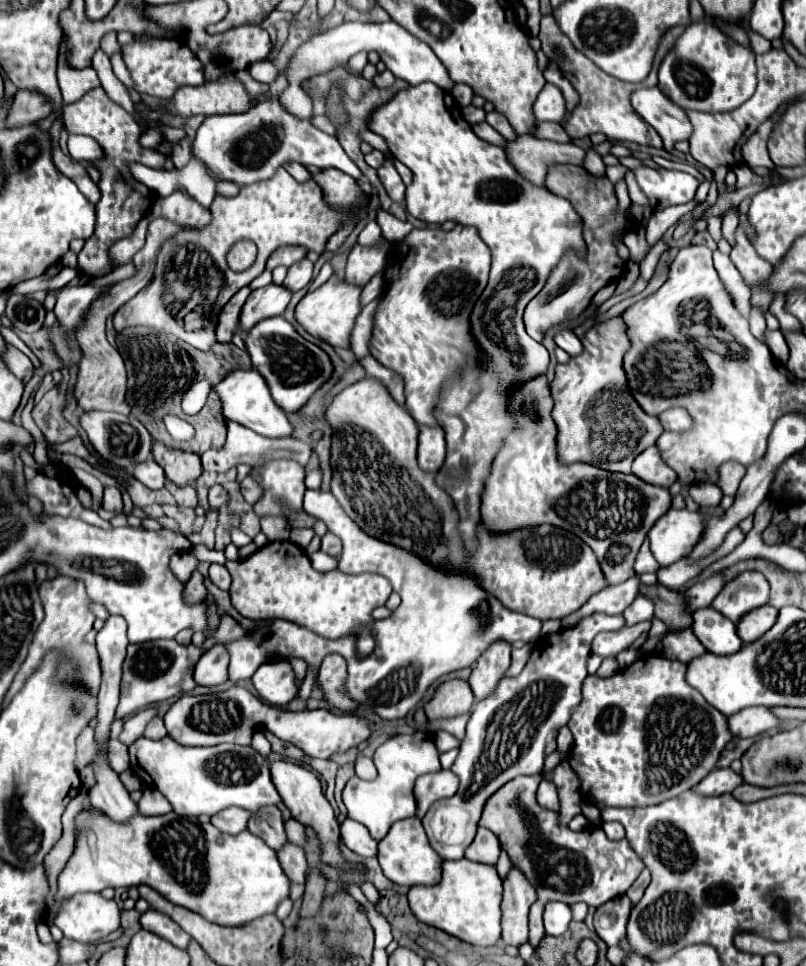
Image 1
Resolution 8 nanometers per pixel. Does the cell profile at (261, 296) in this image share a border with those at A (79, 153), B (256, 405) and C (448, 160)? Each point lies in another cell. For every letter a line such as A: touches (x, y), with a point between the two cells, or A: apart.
A: apart
B: apart
C: apart

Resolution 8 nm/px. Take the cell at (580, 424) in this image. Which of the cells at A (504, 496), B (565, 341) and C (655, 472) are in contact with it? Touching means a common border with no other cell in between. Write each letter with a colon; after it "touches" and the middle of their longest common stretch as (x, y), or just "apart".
A: touches (574, 461)
B: touches (582, 349)
C: touches (639, 454)

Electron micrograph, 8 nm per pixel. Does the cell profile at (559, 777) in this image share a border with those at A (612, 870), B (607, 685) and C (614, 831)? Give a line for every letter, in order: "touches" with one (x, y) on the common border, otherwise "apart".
A: touches (560, 819)
B: touches (576, 776)
C: apart

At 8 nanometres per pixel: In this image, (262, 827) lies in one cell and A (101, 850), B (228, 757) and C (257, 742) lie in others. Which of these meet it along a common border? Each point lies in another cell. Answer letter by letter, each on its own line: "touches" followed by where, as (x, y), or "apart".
A: touches (262, 840)
B: touches (262, 807)
C: apart

